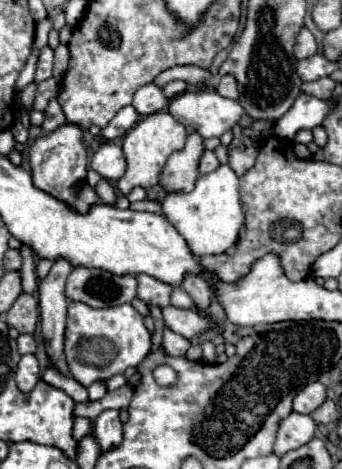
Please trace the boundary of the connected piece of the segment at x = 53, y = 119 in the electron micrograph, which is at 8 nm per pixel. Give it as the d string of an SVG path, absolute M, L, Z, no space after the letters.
M51 99L51 101L49 101L49 105L47 105L47 109L43 111L43 115L45 115L45 121L43 121L41 129L43 129L43 131L47 131L47 133L49 133L49 131L53 131L53 129L57 129L59 125L67 123L65 113L63 113L61 105L57 103L57 99Z

